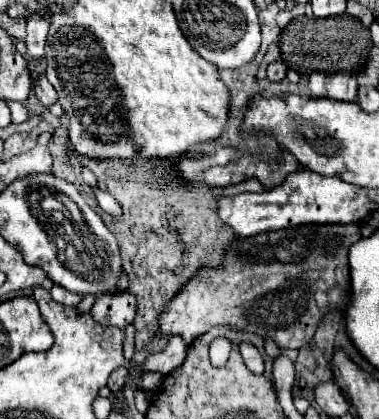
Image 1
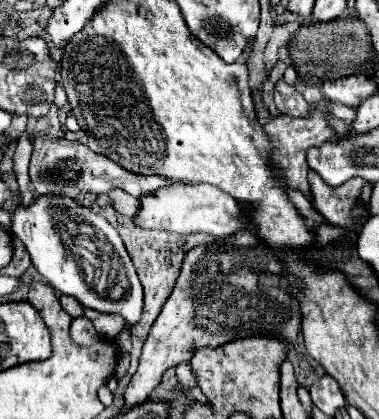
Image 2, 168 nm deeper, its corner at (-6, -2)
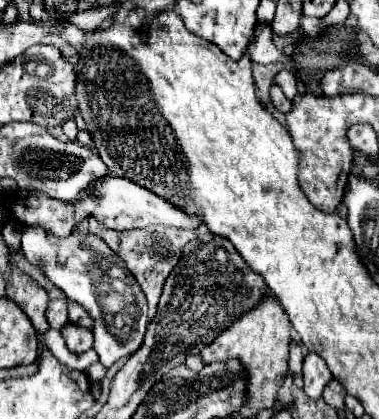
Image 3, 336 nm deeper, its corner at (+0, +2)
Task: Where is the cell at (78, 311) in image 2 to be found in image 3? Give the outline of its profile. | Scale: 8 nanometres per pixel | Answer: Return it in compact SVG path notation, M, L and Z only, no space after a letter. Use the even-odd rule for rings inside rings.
M51 300L45 316L47 316L49 328L61 330L67 324L67 300Z

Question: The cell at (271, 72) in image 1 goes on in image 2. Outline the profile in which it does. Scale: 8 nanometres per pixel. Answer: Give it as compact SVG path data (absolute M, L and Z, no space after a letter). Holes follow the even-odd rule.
M279 80L275 84L275 104L281 114L289 114L293 118L305 118L313 112L311 104L285 80Z

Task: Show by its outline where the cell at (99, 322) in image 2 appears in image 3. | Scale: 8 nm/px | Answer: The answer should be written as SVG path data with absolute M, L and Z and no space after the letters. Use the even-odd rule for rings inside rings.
M69 302L69 322L83 326L83 328L93 328L93 320L89 320L89 314L85 312L85 308L81 308L81 304Z

